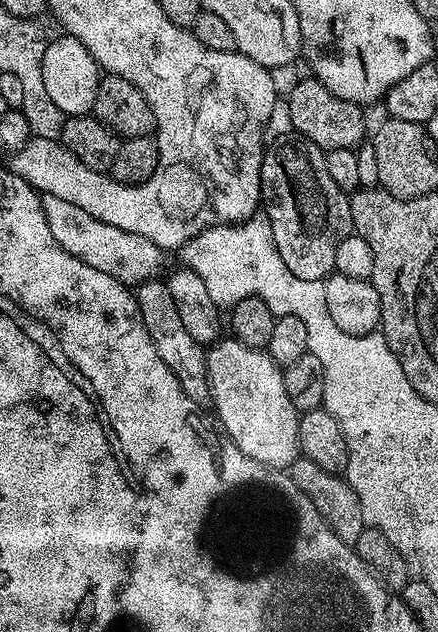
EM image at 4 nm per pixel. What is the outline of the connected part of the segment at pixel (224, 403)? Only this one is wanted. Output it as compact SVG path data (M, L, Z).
M234 339L223 340L216 340L205 353L209 401L215 404L215 413L223 424L222 432L247 457L271 469L286 470L301 455L301 415L289 403L283 370L266 351L245 347L245 343Z

